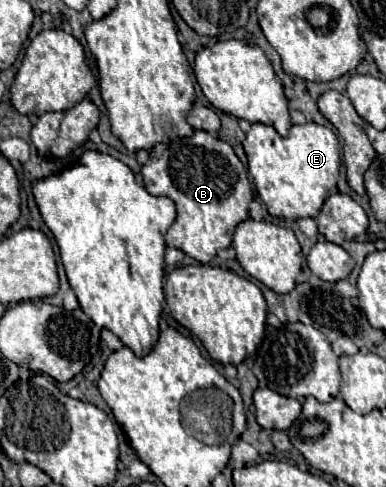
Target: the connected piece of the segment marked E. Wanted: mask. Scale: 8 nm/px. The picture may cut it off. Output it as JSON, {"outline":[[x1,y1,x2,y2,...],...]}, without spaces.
{"outline":[[306,122,300,126,292,126,290,134,286,138,282,138,272,126,252,124,252,128,244,140,244,152,248,156,248,172,254,180,256,192,258,192,260,200,266,204,270,216,290,218,290,220,298,220,304,216,316,218,324,200,336,190,338,172,340,172,340,146,338,146,336,134,326,126]]}

